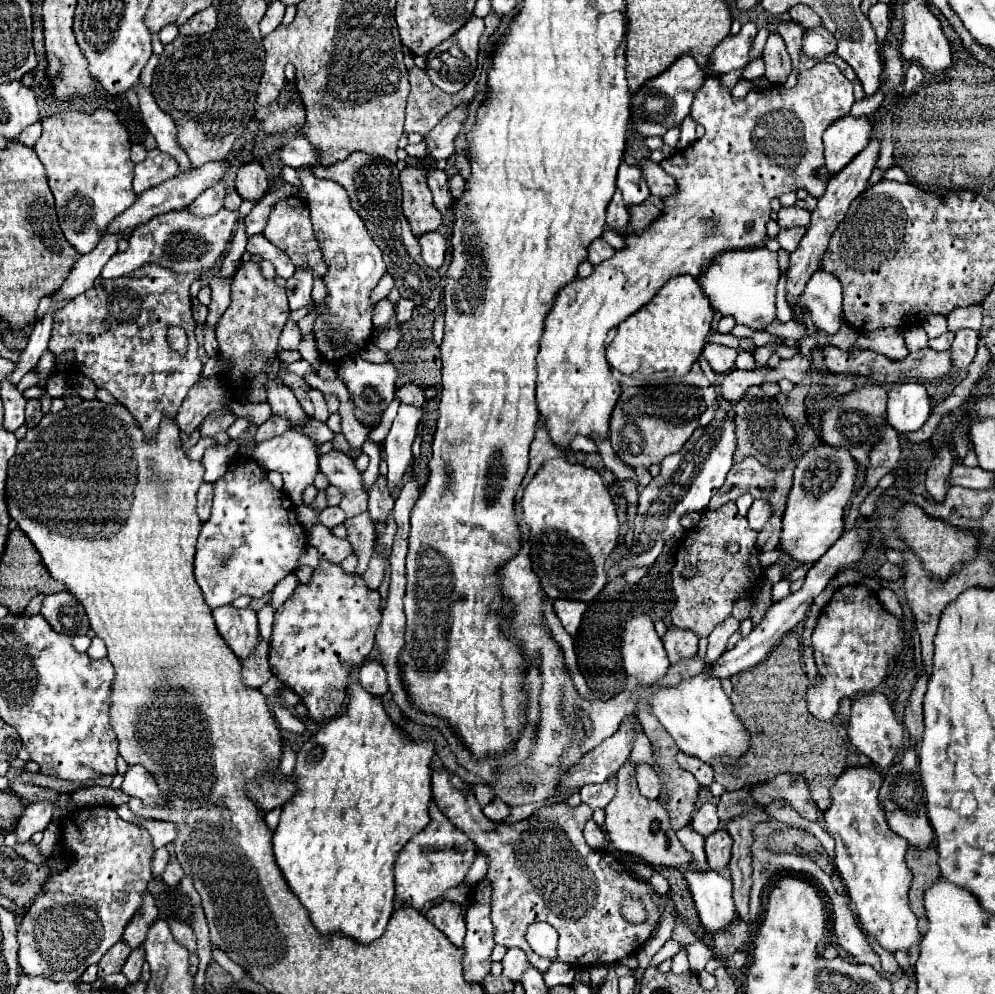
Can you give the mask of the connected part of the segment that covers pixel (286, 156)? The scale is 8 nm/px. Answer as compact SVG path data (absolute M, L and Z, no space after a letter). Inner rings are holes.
M290 137L278 151L280 161L288 167L312 167L318 159L316 149L304 137Z

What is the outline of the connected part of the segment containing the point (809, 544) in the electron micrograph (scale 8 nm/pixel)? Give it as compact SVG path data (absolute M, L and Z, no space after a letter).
M818 443L800 459L794 471L794 485L782 517L780 549L798 565L814 565L844 529L844 505L848 503L856 479L856 461L844 449Z

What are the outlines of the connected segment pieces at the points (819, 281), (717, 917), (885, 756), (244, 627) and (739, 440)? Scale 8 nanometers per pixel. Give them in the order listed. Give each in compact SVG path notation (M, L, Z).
M818 269L810 277L800 299L792 305L794 321L806 325L806 313L810 315L810 323L828 335L838 333L844 325L840 281L824 269Z
M682 871L690 893L694 897L696 909L700 911L700 921L706 931L716 933L730 929L730 923L736 919L734 899L732 899L732 881L718 875L716 871Z
M870 691L868 695L856 695L850 707L850 721L848 721L848 739L858 747L864 755L872 759L872 763L880 767L888 767L896 763L904 749L904 727L898 723L886 695Z
M224 605L212 609L212 617L216 621L218 633L240 659L248 657L254 651L260 633L256 611L252 607L238 609L234 605Z
M750 387L740 401L732 403L730 415L732 415L734 423L736 423L736 455L734 455L736 463L742 457L752 455L760 463L764 463L764 465L768 465L772 469L778 469L778 467L786 465L790 441L794 437L794 427L784 417L780 405L772 397L762 395L760 387Z

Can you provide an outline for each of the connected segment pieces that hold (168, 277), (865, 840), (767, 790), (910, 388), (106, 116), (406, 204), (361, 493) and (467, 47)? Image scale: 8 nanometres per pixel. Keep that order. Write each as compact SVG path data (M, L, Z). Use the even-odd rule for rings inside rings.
M146 263L132 271L132 275L106 279L98 287L88 289L54 317L50 351L60 355L66 349L74 349L74 369L92 379L98 389L112 393L134 415L148 437L156 433L162 413L176 417L188 389L202 373L188 293L190 283L198 277L200 273L196 271L176 273L166 267L156 267L156 263ZM98 303L108 305L98 313ZM174 325L186 331L188 351L184 355L174 351L166 339L168 327Z
M852 767L852 769L844 771L844 775L840 775L840 783L836 783L832 787L832 805L824 813L824 821L826 821L826 831L836 839L834 865L848 889L850 899L856 905L856 913L858 913L862 931L868 933L870 937L874 937L878 941L878 945L890 953L896 953L896 951L908 953L922 937L918 933L918 917L912 913L912 909L908 905L908 889L912 883L912 873L908 871L906 861L904 861L908 841L900 839L900 835L896 835L886 825L884 811L878 803L880 787L882 787L882 777L874 767Z
M780 773L776 779L764 781L752 789L752 797L758 805L768 805L774 799L786 799L804 819L818 821L820 811L812 799L812 791L802 779L802 775L792 773Z
M894 383L888 391L888 423L898 433L918 431L930 411L930 397L922 383Z
M66 101L66 107L62 111L56 111L50 117L42 119L42 135L34 145L34 151L46 167L48 183L56 199L58 223L64 237L78 253L92 251L98 245L106 225L136 201L136 195L132 191L134 163L130 161L130 139L124 125L108 107L94 107L92 103L84 107L82 101Z
M404 167L400 173L402 183L402 209L410 221L416 237L436 231L442 223L442 215L432 201L432 193L426 185L426 173L420 167Z
M330 451L320 457L320 471L328 477L330 485L342 491L340 509L346 517L356 517L368 509L368 493L364 489L362 471L358 471L354 459L342 451Z
M470 17L468 23L464 23L464 27L456 31L456 35L448 37L444 43L440 43L426 55L426 75L432 79L432 83L436 83L446 93L456 93L472 79L478 59L478 39L482 31L484 31L484 19Z

